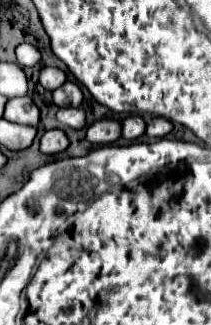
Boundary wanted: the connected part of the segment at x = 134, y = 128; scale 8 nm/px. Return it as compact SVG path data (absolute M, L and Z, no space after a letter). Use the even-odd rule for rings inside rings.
M127 116L123 120L123 138L127 140L135 140L139 136L145 134L145 120L141 116Z

